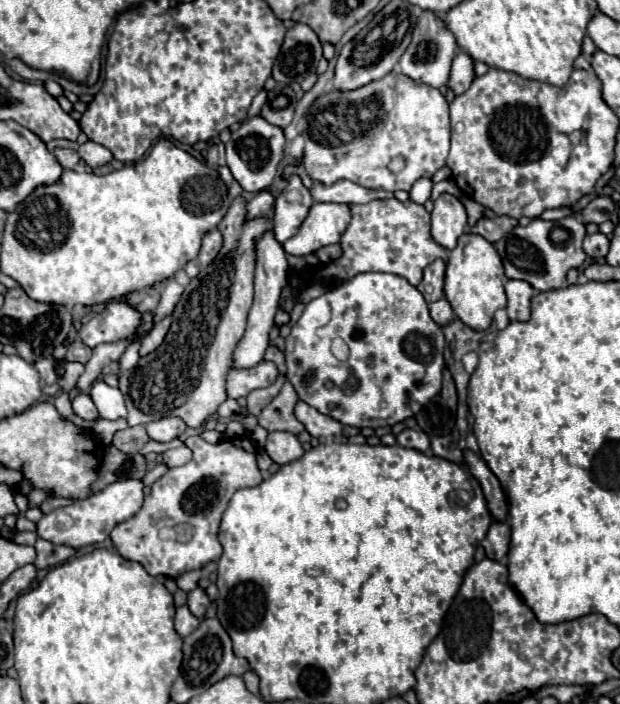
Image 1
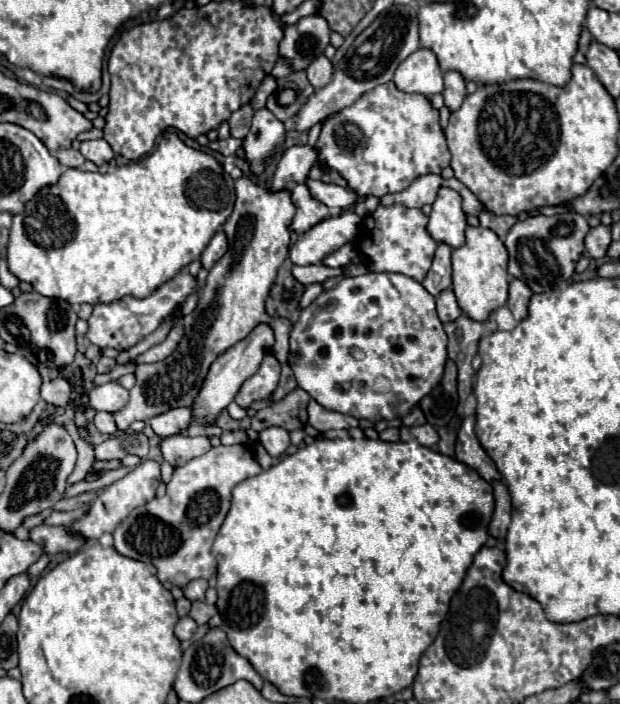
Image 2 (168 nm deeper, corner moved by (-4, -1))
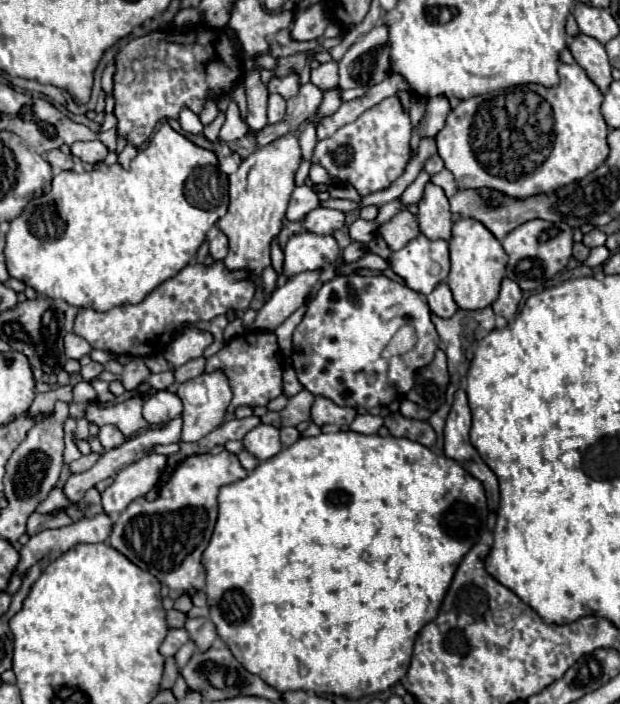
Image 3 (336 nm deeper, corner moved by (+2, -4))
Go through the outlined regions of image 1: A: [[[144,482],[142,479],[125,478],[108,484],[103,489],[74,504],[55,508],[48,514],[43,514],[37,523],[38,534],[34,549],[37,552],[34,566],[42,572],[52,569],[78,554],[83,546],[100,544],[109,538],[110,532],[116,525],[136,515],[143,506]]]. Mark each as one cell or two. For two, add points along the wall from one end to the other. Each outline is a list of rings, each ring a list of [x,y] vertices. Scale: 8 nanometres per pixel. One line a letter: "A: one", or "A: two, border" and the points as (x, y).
A: two, border (38, 537), (48, 539), (56, 544), (71, 546), (77, 552)

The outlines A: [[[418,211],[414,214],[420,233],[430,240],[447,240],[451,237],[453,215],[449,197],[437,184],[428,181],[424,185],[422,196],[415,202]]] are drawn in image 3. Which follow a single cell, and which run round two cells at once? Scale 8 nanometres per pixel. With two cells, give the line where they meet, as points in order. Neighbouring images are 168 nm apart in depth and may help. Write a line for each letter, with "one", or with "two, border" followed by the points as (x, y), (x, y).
A: one

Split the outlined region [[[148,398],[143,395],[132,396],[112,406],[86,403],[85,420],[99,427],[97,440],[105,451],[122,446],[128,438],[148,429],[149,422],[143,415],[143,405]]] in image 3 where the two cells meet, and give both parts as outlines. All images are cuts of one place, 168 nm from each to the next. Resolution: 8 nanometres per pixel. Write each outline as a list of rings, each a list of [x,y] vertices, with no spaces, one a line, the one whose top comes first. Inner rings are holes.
[[[132,396],[124,402],[112,406],[98,406],[86,403],[84,412],[85,420],[98,427],[116,426],[126,438],[131,438],[137,433],[148,429],[149,422],[144,419],[143,405],[148,396]]]
[[[106,425],[99,427],[99,436],[97,436],[97,440],[100,441],[105,451],[108,451],[112,450],[112,448],[122,446],[127,438],[116,426]]]

